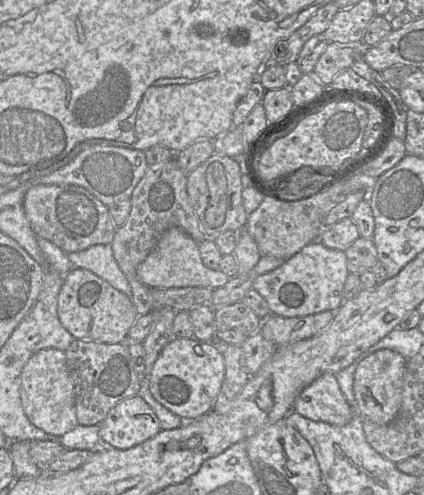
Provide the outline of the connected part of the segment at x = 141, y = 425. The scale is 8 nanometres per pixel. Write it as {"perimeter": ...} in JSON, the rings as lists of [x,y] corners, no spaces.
{"perimeter":[[[138,394],[118,402],[99,425],[101,444],[126,450],[161,431],[152,408]]]}

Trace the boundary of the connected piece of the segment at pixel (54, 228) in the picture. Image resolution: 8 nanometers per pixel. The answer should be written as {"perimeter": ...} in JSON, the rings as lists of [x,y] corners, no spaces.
{"perimeter":[[[34,185],[25,193],[23,208],[36,236],[50,241],[65,253],[82,251],[97,244],[111,244],[116,232],[108,208],[81,186]]]}

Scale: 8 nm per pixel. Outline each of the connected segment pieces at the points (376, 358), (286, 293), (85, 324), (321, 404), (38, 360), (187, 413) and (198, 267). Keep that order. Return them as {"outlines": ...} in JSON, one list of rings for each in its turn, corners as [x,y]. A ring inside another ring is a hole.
{"outlines":[[[[382,349],[362,360],[354,373],[353,391],[358,414],[377,424],[388,424],[394,420],[400,409],[403,377],[407,359],[399,353]]],[[[315,240],[287,259],[280,267],[258,276],[252,288],[268,302],[271,314],[282,317],[336,312],[343,304],[343,288],[349,272],[344,251],[331,249]]],[[[72,268],[63,277],[57,311],[61,324],[75,339],[107,344],[126,343],[129,329],[139,316],[131,298],[82,268]]],[[[333,373],[323,374],[305,387],[294,403],[294,411],[333,426],[344,426],[354,417]]],[[[48,348],[39,350],[25,364],[21,375],[20,397],[30,422],[44,432],[62,436],[77,425],[74,386],[64,351]]],[[[175,338],[160,352],[147,377],[147,385],[156,401],[185,422],[212,410],[222,388],[225,373],[224,355],[213,343],[196,338]],[[197,345],[201,347],[203,354],[195,353],[194,347]]],[[[170,227],[162,233],[153,250],[138,265],[137,277],[150,288],[207,287],[217,289],[230,280],[230,277],[220,269],[212,270],[203,264],[198,243],[179,227]]]]}

